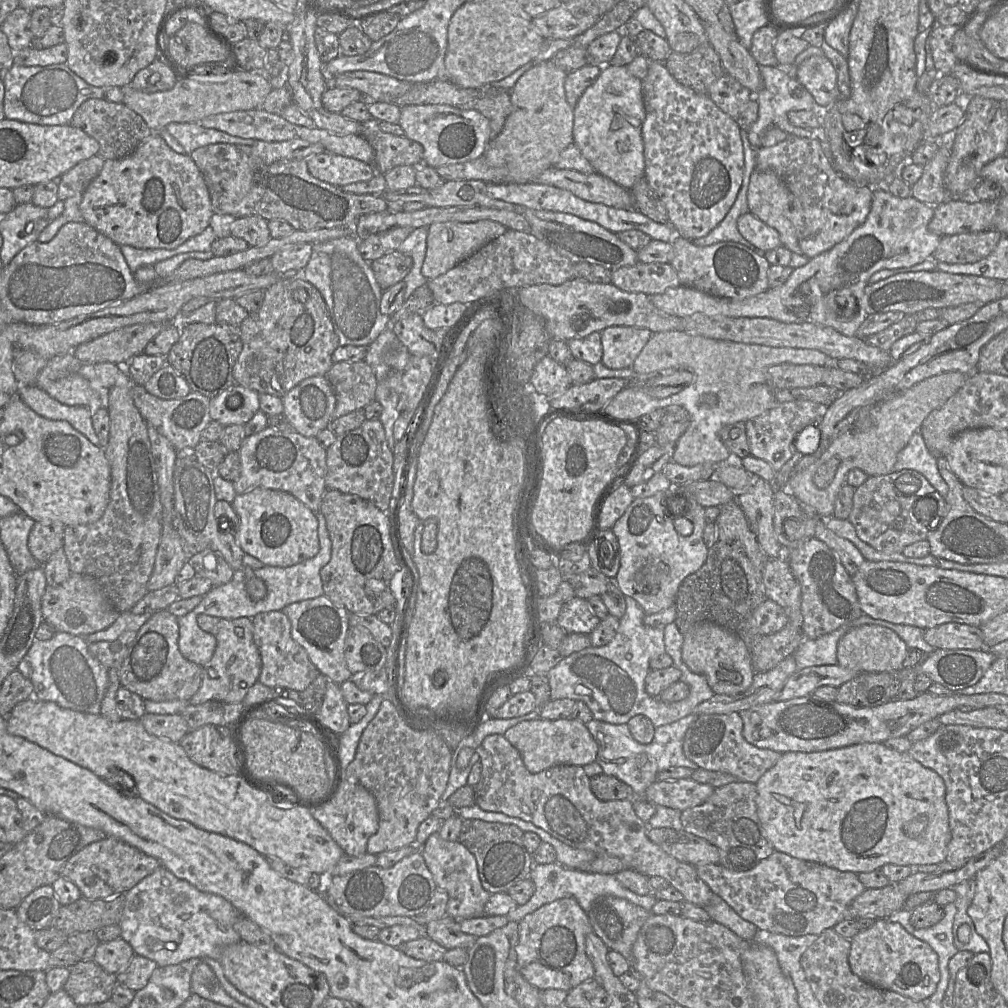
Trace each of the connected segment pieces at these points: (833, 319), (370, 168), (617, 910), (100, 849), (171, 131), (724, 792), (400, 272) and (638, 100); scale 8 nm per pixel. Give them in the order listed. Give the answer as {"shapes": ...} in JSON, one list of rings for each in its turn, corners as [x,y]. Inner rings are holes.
{"shapes":[[[[884,186],[874,187],[871,210],[865,222],[831,249],[809,259],[806,265],[795,268],[781,286],[740,300],[716,297],[684,285],[668,288],[662,294],[649,295],[649,298],[658,309],[679,317],[694,313],[706,316],[765,317],[784,323],[828,326],[846,336],[856,336],[868,316],[861,307],[861,300],[872,274],[882,269],[912,266],[934,254],[941,236],[928,229],[933,215],[934,206],[912,196],[895,197]],[[843,306],[849,308],[851,317],[841,315],[840,307]]],[[[324,151],[306,159],[309,172],[336,187],[368,181],[379,173],[374,164]]],[[[603,896],[596,899],[587,913],[593,933],[601,939],[609,950],[621,954],[630,963],[630,971],[633,971],[639,981],[638,989],[635,992],[637,998],[651,998],[653,993],[645,980],[633,970],[632,957],[633,944],[641,927],[651,914],[651,911],[614,896]]],[[[107,836],[73,855],[62,867],[60,875],[72,881],[84,898],[108,899],[124,894],[160,866],[158,859],[119,839]]],[[[198,122],[170,123],[158,132],[166,144],[178,154],[190,155],[200,147],[215,143],[253,146],[257,140],[229,135],[220,130],[205,128]]],[[[733,782],[715,788],[712,795],[702,804],[681,812],[681,824],[685,832],[705,839],[719,850],[718,864],[736,871],[745,872],[754,868],[762,859],[770,856],[775,850],[766,838],[757,815],[757,790],[755,783]]],[[[398,250],[387,253],[370,263],[375,278],[382,288],[386,290],[405,279],[410,272],[413,259]]],[[[602,66],[598,78],[579,98],[573,114],[573,143],[596,173],[628,190],[645,177],[641,131],[646,113],[641,79],[630,74],[626,66]]]]}

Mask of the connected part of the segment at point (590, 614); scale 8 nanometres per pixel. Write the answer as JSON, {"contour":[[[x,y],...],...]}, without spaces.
{"contour":[[[574,596],[563,604],[556,623],[566,633],[591,634],[600,620],[587,599]]]}

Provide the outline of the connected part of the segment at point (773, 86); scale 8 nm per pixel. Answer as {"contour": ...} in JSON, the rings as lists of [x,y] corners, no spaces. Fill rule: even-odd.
{"contour":[[[809,45],[796,57],[791,67],[782,68],[779,66],[759,66],[761,75],[764,80],[764,87],[754,95],[754,98],[758,102],[758,117],[755,123],[748,130],[749,142],[755,150],[757,150],[761,146],[761,139],[765,132],[773,126],[776,126],[786,133],[800,138],[811,139],[816,137],[816,132],[818,130],[799,128],[791,125],[788,121],[788,113],[790,111],[812,110],[817,112],[819,114],[819,117],[821,118],[823,111],[827,109],[819,106],[814,100],[813,96],[802,85],[800,85],[795,78],[797,67],[805,59],[813,55],[823,55],[821,48]],[[794,89],[799,89],[801,91],[800,98],[793,97]]]}

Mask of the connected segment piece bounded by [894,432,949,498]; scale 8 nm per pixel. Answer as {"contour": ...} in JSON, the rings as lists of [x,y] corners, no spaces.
{"contour":[[[920,432],[912,435],[906,447],[900,451],[894,471],[911,469],[921,473],[943,496],[948,493],[948,485],[938,470],[938,459],[928,450]]]}

